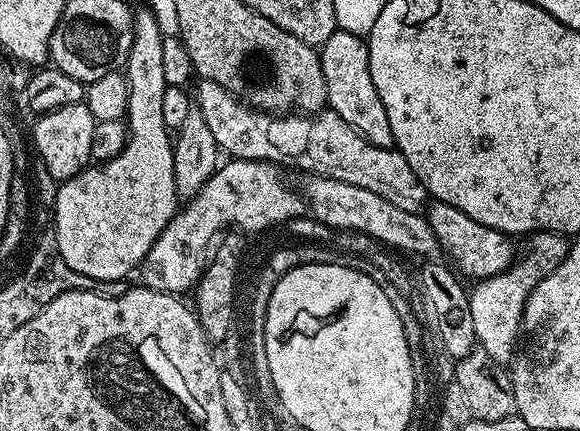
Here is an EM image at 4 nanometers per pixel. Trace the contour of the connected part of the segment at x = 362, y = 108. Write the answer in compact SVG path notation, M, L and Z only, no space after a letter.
M335 30L327 41L320 44L319 54L321 57L321 68L323 69L323 81L327 87L325 102L328 110L334 111L347 125L351 125L367 139L380 147L393 147L393 134L391 133L391 121L387 121L387 109L375 89L375 81L371 81L371 65L369 64L369 44L362 36L355 33L347 33L343 30Z

